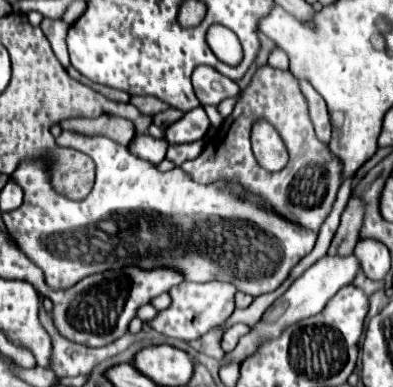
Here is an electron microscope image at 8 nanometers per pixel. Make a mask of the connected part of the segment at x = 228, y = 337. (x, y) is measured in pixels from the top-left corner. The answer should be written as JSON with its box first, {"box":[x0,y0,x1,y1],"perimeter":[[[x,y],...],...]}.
{"box":[221,323,251,353],"perimeter":[[[243,323],[233,325],[231,329],[227,329],[227,331],[223,333],[223,339],[221,339],[221,347],[223,347],[223,351],[225,351],[225,353],[233,351],[235,345],[237,345],[237,339],[239,339],[241,335],[245,335],[245,331],[251,331],[251,329],[249,329],[247,325],[243,325]]]}

